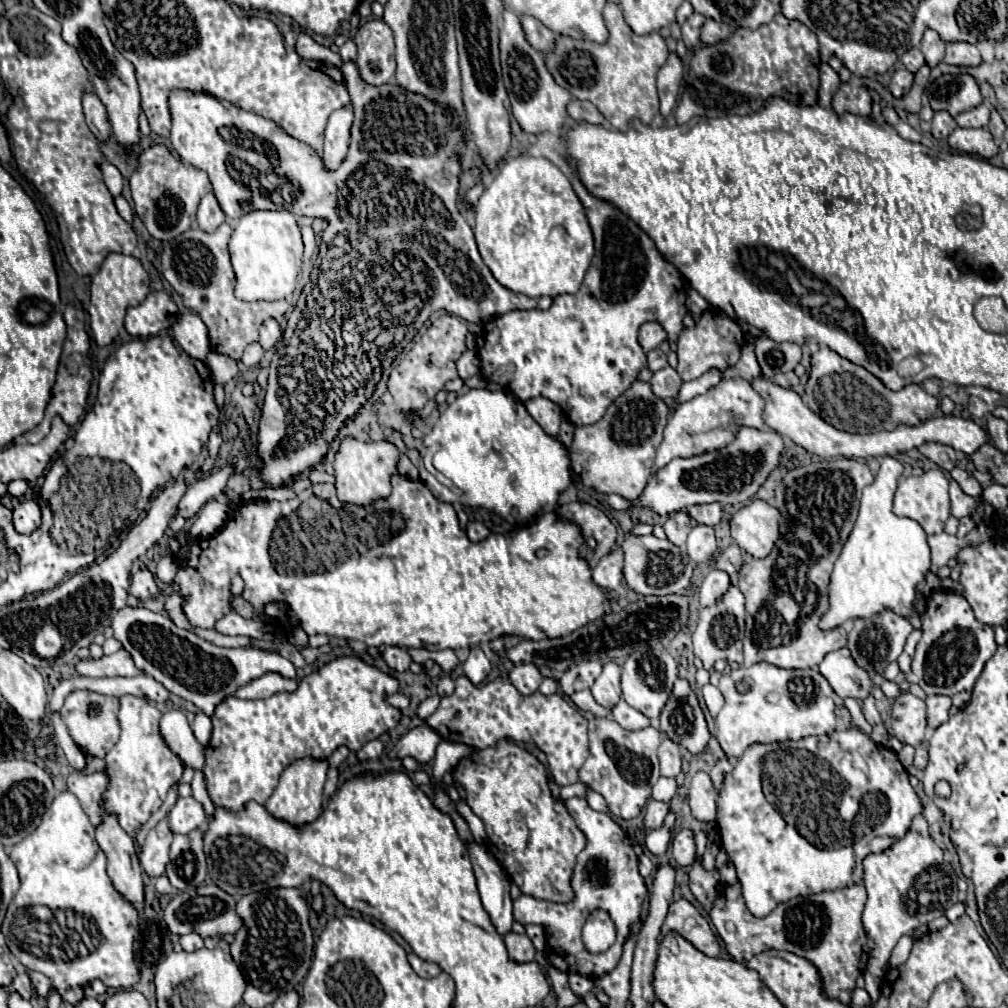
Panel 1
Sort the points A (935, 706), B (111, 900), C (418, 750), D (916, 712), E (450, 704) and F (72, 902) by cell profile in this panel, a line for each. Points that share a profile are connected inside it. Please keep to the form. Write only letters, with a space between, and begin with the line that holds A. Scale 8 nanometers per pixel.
A
B F
C
D
E

